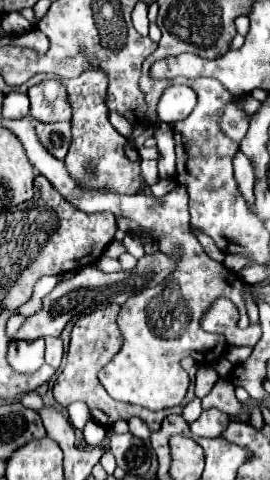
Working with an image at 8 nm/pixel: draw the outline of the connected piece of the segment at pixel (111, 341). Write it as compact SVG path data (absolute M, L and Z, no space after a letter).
M109 303L105 309L97 309L89 315L83 315L77 319L77 323L73 325L73 331L71 331L71 343L69 343L69 351L67 351L67 361L65 361L65 367L61 371L61 375L55 379L55 385L53 385L53 395L57 399L59 405L67 407L71 405L73 401L83 401L89 405L89 411L91 411L91 417L93 421L97 421L99 425L103 427L111 427L115 421L119 419L129 419L133 415L141 417L153 431L161 429L161 421L169 415L169 413L181 413L181 407L185 403L191 402L191 399L195 396L195 375L197 372L197 363L193 359L185 359L181 361L181 367L187 371L190 377L190 385L183 403L175 409L165 409L165 411L149 411L149 409L141 409L139 405L129 405L129 403L119 403L119 401L113 401L109 397L107 391L103 391L103 385L99 383L97 379L97 373L115 357L115 353L119 353L121 349L121 331L117 327L117 317L119 313L119 305L117 303Z

